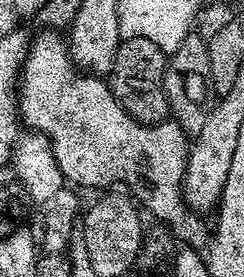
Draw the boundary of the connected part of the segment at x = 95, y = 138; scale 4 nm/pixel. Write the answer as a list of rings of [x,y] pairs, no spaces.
[[[41,30],[38,31],[38,36],[35,35],[32,37],[31,43],[29,45],[29,51],[25,53],[25,63],[21,66],[21,74],[19,77],[19,120],[26,124],[26,129],[40,132],[42,136],[45,136],[49,139],[49,146],[53,149],[53,153],[55,154],[55,162],[59,166],[59,170],[61,171],[62,177],[70,185],[76,186],[78,189],[81,188],[101,188],[97,190],[105,190],[108,184],[137,184],[141,179],[146,176],[149,179],[149,184],[137,184],[133,188],[132,195],[136,197],[138,201],[142,205],[143,203],[149,207],[149,212],[154,216],[157,220],[165,220],[165,224],[167,227],[171,228],[175,235],[178,236],[179,239],[185,240],[181,242],[193,242],[189,240],[193,240],[197,235],[201,232],[201,220],[202,217],[198,215],[198,213],[194,212],[192,208],[189,207],[188,204],[185,203],[185,197],[181,190],[181,181],[183,179],[183,172],[180,167],[177,168],[169,168],[165,172],[165,184],[161,181],[161,176],[156,172],[153,168],[148,168],[145,165],[145,159],[149,156],[149,132],[150,129],[146,127],[144,124],[137,123],[136,120],[131,118],[131,114],[127,114],[127,110],[118,100],[115,98],[115,94],[111,89],[109,89],[108,83],[102,77],[92,75],[74,64],[73,59],[69,56],[69,46],[66,40],[66,37],[62,35],[60,31],[57,30]]]

